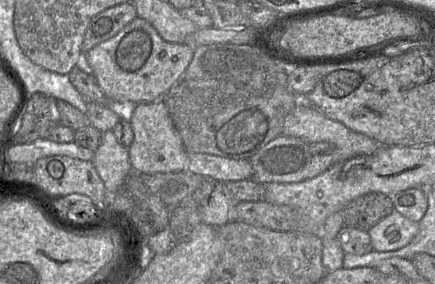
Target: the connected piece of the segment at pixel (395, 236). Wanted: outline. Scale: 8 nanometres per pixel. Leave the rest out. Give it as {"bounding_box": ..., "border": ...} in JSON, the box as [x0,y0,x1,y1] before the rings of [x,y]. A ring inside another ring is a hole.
{"bounding_box":[367,210,419,252],"border":[[[394,210],[367,231],[372,248],[378,252],[396,251],[409,244],[419,231],[419,223]]]}

